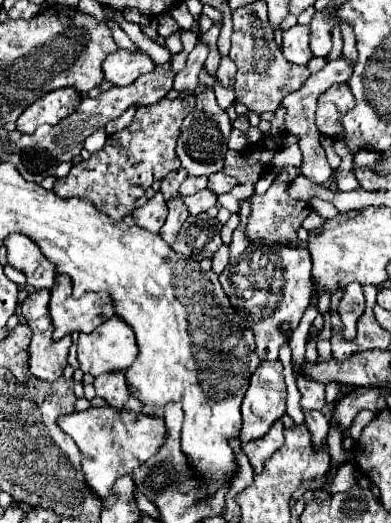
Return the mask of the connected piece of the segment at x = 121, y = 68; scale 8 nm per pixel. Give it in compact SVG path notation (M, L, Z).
M118 50L104 60L104 80L114 86L130 86L140 74L146 74L154 68L154 62L144 52Z

